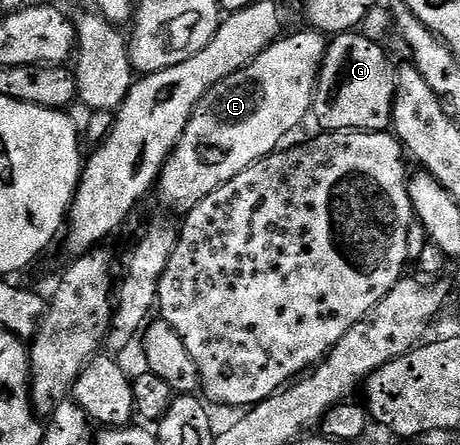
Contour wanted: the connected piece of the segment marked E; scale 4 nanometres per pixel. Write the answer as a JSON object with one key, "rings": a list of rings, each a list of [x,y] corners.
{"rings":[[[304,29],[298,35],[286,34],[284,37],[272,43],[266,51],[259,53],[259,57],[255,57],[243,69],[239,69],[235,73],[231,73],[231,77],[223,77],[223,81],[215,84],[206,95],[203,96],[195,105],[195,109],[191,113],[191,117],[187,121],[187,125],[183,129],[181,139],[173,146],[173,151],[169,154],[169,159],[165,163],[165,168],[161,170],[161,175],[155,184],[155,196],[165,207],[170,207],[173,211],[181,211],[180,213],[188,213],[195,205],[199,205],[199,201],[203,201],[203,197],[207,197],[211,193],[215,193],[215,189],[219,189],[227,181],[231,181],[231,177],[239,177],[239,173],[243,173],[243,169],[247,169],[251,164],[257,163],[260,159],[264,159],[266,155],[273,154],[282,146],[281,139],[285,139],[301,122],[306,118],[310,118],[313,110],[313,91],[317,87],[317,73],[321,69],[321,62],[325,56],[327,46],[326,36],[322,35],[316,29]]]}

